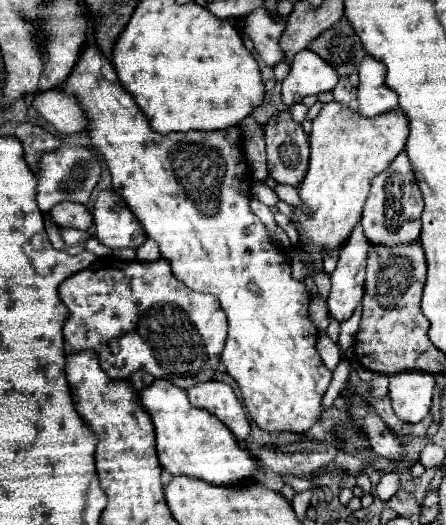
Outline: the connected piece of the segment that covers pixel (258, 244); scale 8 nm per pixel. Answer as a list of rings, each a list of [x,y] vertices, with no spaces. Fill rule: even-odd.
[[[89,42],[83,50],[81,60],[63,84],[63,90],[75,94],[81,108],[87,112],[89,136],[93,148],[107,160],[113,176],[113,190],[125,198],[147,236],[159,244],[161,256],[171,264],[175,278],[195,292],[213,294],[221,302],[229,320],[229,338],[221,362],[225,364],[227,374],[239,384],[251,420],[265,432],[307,432],[323,412],[321,398],[329,388],[331,372],[323,366],[321,356],[315,350],[317,328],[307,314],[311,294],[301,280],[291,278],[289,256],[281,254],[265,224],[249,210],[249,188],[253,180],[241,152],[239,128],[185,134],[173,132],[161,136],[149,128],[145,114],[121,86],[113,66],[97,46]]]

